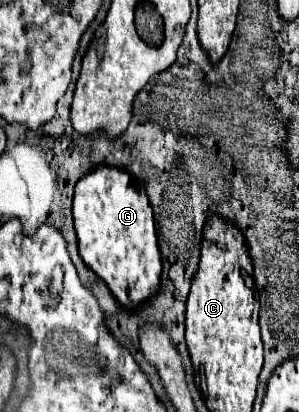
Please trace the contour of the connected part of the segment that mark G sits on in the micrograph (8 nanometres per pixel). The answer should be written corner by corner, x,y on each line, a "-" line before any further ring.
93,166
75,186
73,220
79,238
79,254
85,264
103,278
125,308
137,308
159,288
161,256
155,216
143,186
131,186
135,178
117,166

